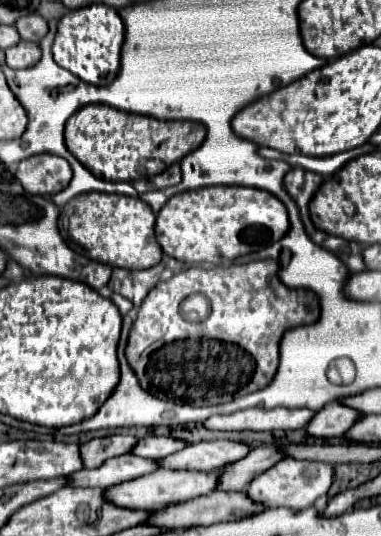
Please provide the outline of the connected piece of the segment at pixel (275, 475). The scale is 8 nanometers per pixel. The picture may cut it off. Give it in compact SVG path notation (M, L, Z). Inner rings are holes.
M285 458L273 468L265 470L263 474L255 476L247 488L249 496L255 502L263 502L267 508L295 508L303 510L307 506L313 506L313 502L327 494L333 484L333 466L325 462L313 462L313 460L295 460L295 458Z

